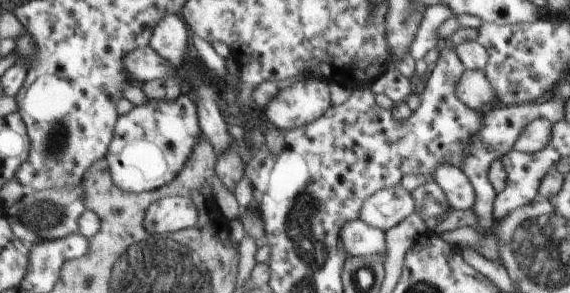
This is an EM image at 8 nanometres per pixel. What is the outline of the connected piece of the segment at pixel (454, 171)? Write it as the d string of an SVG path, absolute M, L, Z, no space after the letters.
M442 164L430 175L444 192L451 209L462 211L472 209L475 202L473 186L461 169L450 164Z

